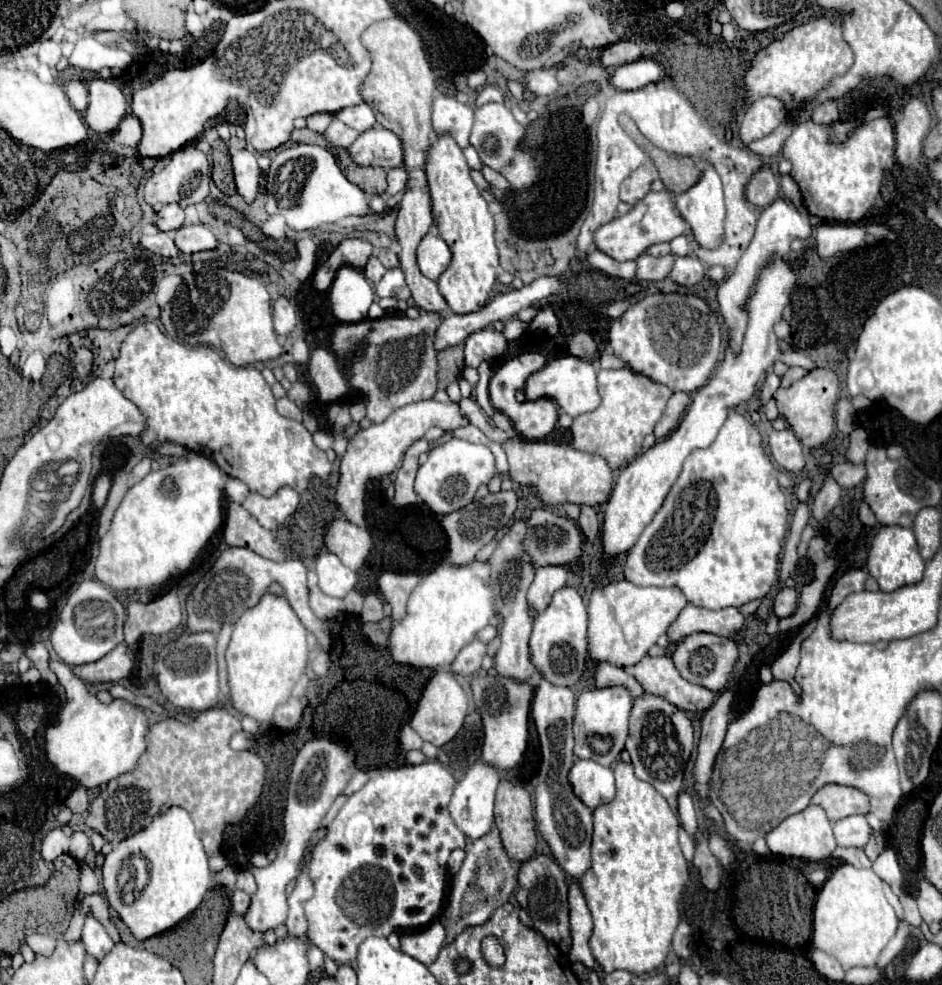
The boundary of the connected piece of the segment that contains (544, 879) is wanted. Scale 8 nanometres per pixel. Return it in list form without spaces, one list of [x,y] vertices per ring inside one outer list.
[[[546,854],[532,856],[530,860],[522,862],[518,870],[518,892],[516,900],[518,904],[528,912],[528,916],[534,922],[534,930],[538,930],[546,940],[558,942],[560,948],[566,952],[570,946],[570,924],[568,924],[568,884],[562,868]]]

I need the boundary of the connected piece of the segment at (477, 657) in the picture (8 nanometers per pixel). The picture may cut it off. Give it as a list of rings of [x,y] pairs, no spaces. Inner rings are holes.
[[[474,640],[474,642],[470,642],[468,646],[464,646],[464,648],[458,652],[458,656],[456,656],[456,660],[452,662],[450,670],[452,670],[454,674],[462,674],[462,676],[474,674],[474,672],[478,672],[480,666],[482,666],[484,654],[486,654],[486,644]]]

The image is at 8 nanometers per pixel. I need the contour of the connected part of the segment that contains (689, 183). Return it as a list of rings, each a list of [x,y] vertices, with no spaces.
[[[622,116],[620,118],[624,130],[640,144],[640,148],[652,158],[652,162],[656,164],[658,172],[660,172],[660,178],[666,186],[668,192],[672,194],[682,194],[686,190],[690,190],[694,184],[698,184],[700,180],[700,168],[696,166],[696,162],[692,158],[686,158],[686,156],[674,156],[674,154],[666,154],[664,150],[652,146],[636,128],[636,124],[628,118],[628,116]]]

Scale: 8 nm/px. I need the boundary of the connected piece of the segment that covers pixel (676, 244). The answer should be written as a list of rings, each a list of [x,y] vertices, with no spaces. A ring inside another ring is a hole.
[[[678,236],[676,240],[670,242],[670,246],[672,246],[674,256],[688,256],[690,254],[690,244],[688,244],[686,236]]]

